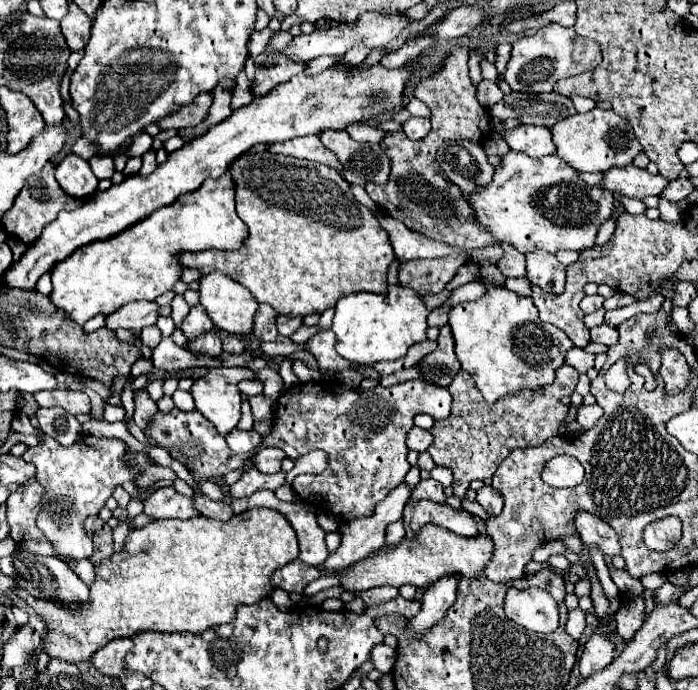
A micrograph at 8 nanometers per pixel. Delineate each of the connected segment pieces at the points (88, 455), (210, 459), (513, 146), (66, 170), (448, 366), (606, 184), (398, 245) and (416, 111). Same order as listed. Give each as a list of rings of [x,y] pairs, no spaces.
[[[84,434],[68,448],[46,436],[44,442],[24,452],[22,458],[36,466],[36,480],[44,488],[46,504],[42,504],[42,512],[38,514],[38,528],[44,532],[50,544],[54,544],[56,558],[64,562],[90,558],[92,540],[84,528],[86,518],[96,516],[100,508],[104,508],[114,488],[142,476],[142,470],[134,470],[124,464],[124,448],[126,444],[118,438],[96,438]]]
[[[174,408],[170,414],[160,414],[160,412],[158,412],[158,414],[152,418],[152,426],[150,426],[150,430],[148,430],[146,436],[148,436],[148,442],[150,442],[152,446],[162,446],[162,448],[166,448],[166,450],[172,454],[172,458],[176,458],[178,462],[182,462],[182,464],[192,472],[192,476],[194,476],[198,482],[214,480],[216,476],[224,476],[224,474],[228,474],[230,470],[236,470],[236,468],[240,468],[240,466],[246,462],[246,458],[250,456],[250,454],[242,456],[242,454],[230,452],[230,448],[228,448],[224,436],[220,436],[220,434],[212,428],[212,424],[210,424],[200,412],[196,412],[196,410],[192,410],[192,412],[182,412],[182,410]]]
[[[498,124],[496,132],[506,140],[510,150],[524,152],[532,158],[540,158],[540,156],[548,156],[556,152],[552,134],[544,126],[522,126],[520,124],[512,130],[506,130],[504,124]]]
[[[68,154],[56,166],[56,180],[68,196],[78,200],[86,200],[98,190],[98,178],[94,176],[90,164],[76,154]]]
[[[448,324],[440,328],[438,348],[426,358],[422,358],[418,366],[422,372],[422,380],[430,384],[448,386],[452,382],[452,376],[456,376],[456,372],[460,370],[460,364],[454,354],[454,338]]]
[[[630,164],[626,168],[610,168],[610,172],[604,174],[602,188],[642,200],[648,194],[660,196],[668,182],[670,180],[666,180],[662,174],[650,174],[648,170]]]
[[[380,214],[378,220],[380,220],[382,228],[388,232],[390,244],[400,262],[414,260],[414,258],[436,258],[436,256],[446,256],[446,254],[454,252],[452,246],[434,242],[418,232],[412,232],[402,222],[398,222],[386,214]]]
[[[410,98],[408,104],[404,104],[404,108],[406,108],[412,116],[426,116],[426,118],[430,118],[430,110],[428,110],[418,98]]]

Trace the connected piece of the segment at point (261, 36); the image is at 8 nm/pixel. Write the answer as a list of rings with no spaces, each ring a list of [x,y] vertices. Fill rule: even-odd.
[[[268,27],[264,28],[264,30],[254,31],[248,45],[249,53],[251,55],[258,55],[264,52],[272,35],[273,31]]]

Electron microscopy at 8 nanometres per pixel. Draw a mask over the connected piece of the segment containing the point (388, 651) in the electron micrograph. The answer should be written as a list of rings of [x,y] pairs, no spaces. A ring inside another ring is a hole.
[[[378,644],[370,652],[370,660],[372,660],[372,664],[374,664],[376,670],[380,670],[382,674],[386,674],[386,672],[390,672],[394,668],[396,648],[388,646],[388,644]]]

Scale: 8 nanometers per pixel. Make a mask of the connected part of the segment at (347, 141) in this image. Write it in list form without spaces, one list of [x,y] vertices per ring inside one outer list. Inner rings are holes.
[[[326,130],[322,132],[320,140],[338,156],[344,166],[344,180],[350,184],[364,186],[368,182],[382,184],[388,180],[390,160],[378,144],[354,142],[344,130]]]

